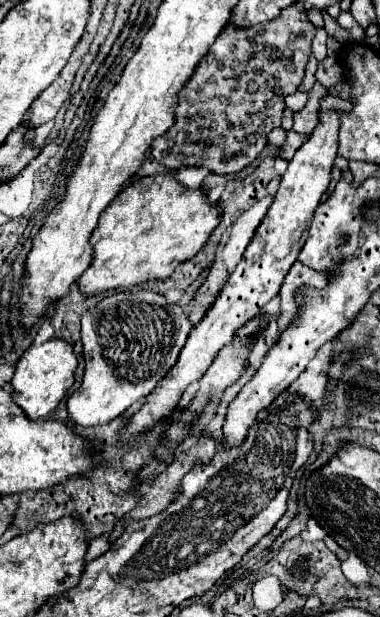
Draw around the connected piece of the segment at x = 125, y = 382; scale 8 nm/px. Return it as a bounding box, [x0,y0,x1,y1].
[67,290,193,426]

